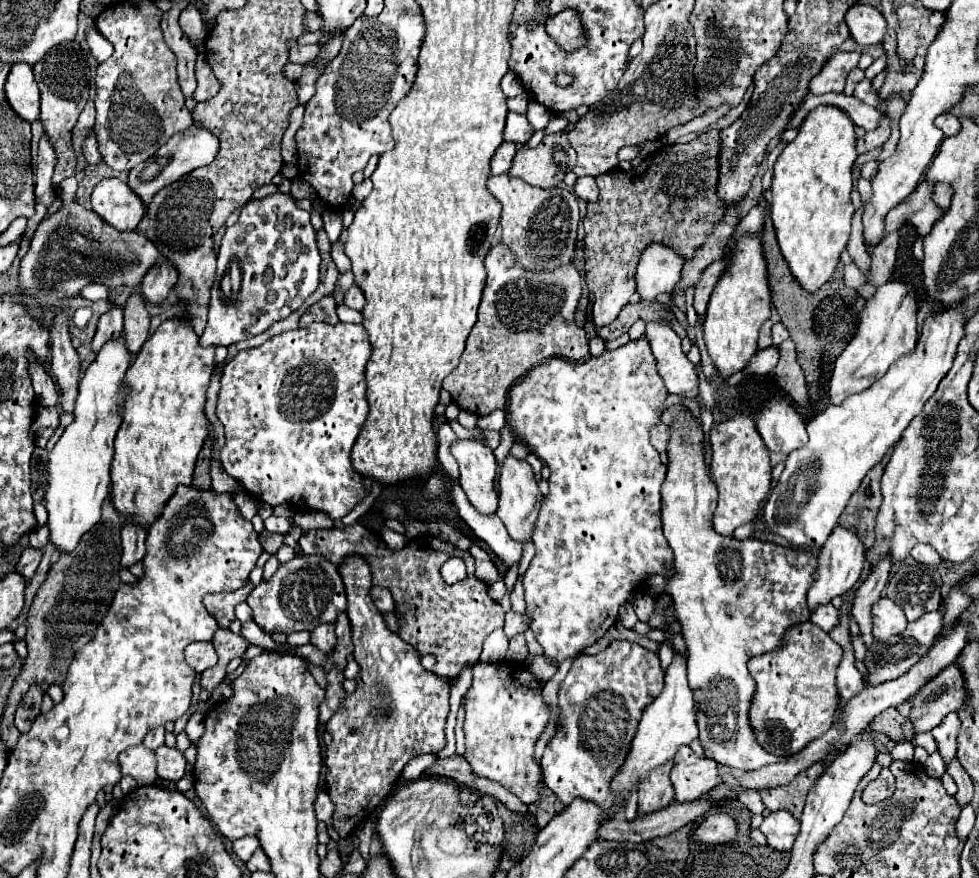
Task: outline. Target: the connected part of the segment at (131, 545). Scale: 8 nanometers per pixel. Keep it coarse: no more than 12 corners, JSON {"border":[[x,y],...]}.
{"border":[[128,523],[122,529],[122,569],[146,555],[146,529]]}

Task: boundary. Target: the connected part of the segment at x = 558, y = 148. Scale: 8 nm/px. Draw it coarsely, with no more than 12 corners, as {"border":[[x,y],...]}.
{"border":[[568,131],[522,145],[510,177],[556,187],[576,163]]}

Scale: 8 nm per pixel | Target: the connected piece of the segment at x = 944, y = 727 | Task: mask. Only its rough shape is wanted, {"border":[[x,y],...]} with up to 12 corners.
{"border":[[948,713],[932,731],[944,765],[956,757],[958,715]]}

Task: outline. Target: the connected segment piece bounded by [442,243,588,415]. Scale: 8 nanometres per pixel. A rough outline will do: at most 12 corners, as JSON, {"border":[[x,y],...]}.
{"border":[[488,251],[478,321],[442,385],[460,409],[504,409],[544,359],[580,361],[572,263],[522,281]]}

